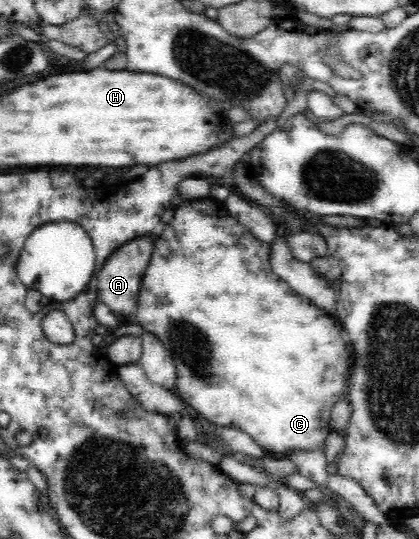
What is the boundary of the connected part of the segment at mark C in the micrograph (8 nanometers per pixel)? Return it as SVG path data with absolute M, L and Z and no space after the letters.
M209 196L182 200L173 207L173 220L159 228L153 249L153 256L144 272L139 290L138 306L135 310L136 322L144 331L157 335L174 362L176 381L174 393L185 403L189 404L189 412L195 411L205 422L217 426L219 429L236 428L246 432L253 442L265 454L295 454L295 452L324 451L325 442L332 432L330 425L331 410L337 402L345 397L347 388L347 374L351 364L348 340L342 334L342 329L336 319L329 316L324 309L314 306L306 297L291 288L291 285L281 277L271 272L268 263L269 245L259 240L248 228L241 226L225 210L224 203Z

